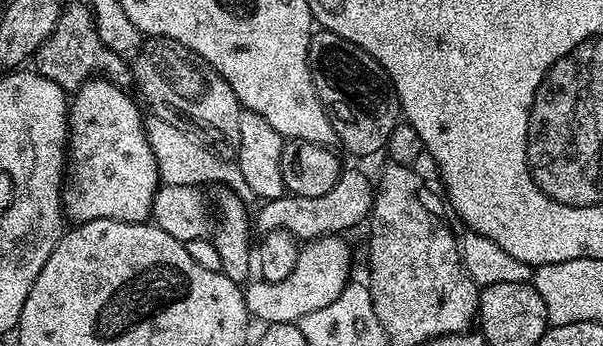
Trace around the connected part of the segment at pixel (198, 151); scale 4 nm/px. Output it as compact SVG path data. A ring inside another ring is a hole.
M151 114L145 120L146 140L158 162L158 176L165 185L188 185L189 187L202 187L206 183L222 183L223 188L233 191L243 203L250 205L255 202L252 189L244 181L244 173L240 173L237 162L226 159L217 159L202 143L197 143L186 131L177 127L178 123L170 119Z

